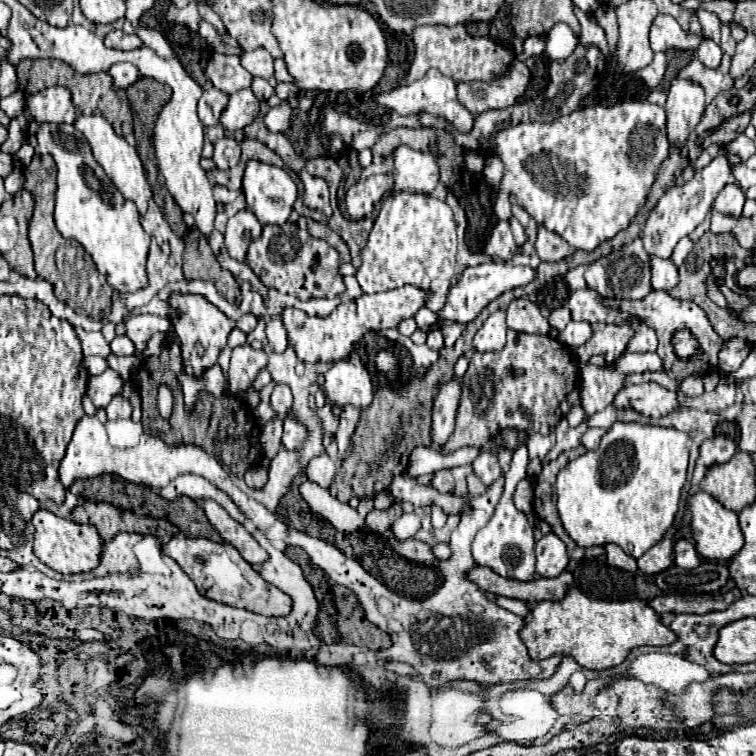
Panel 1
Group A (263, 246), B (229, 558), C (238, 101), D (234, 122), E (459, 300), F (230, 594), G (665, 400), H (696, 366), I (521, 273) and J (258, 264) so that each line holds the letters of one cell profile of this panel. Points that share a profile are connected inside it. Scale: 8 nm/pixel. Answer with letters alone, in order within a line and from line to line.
A J
B F
C D
E I
G
H

